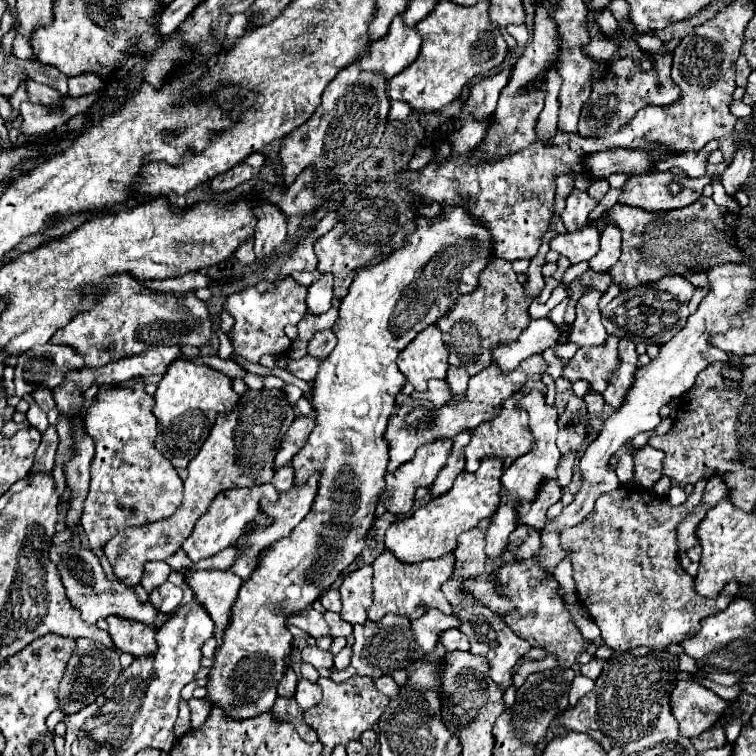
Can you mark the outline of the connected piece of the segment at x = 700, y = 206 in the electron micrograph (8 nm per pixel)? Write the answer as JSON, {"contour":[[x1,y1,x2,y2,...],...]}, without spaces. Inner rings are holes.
{"contour":[[700,197,700,201,672,211,646,211,618,203,608,211,608,221,622,229,622,259,608,271,620,289,634,289,666,275,708,273,716,265,746,259,744,249,736,245,736,227,726,223,726,213,712,197]]}

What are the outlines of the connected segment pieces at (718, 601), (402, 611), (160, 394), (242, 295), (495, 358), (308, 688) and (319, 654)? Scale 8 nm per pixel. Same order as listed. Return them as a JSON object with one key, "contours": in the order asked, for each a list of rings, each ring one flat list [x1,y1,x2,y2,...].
{"contours":[[[698,481,684,505,670,507,652,489,624,483,616,493,602,495,584,521,560,531,560,545,568,551,574,567,578,599,614,651,640,645,666,649,672,643,682,643,700,631,704,617,718,613,734,599,740,587,736,581,730,581,716,599,698,595,694,579,678,561,676,525,700,503,702,489,704,481]],[[384,551,374,561,374,583,372,583,374,601,368,609,368,619,380,621,386,613,396,613,404,617,422,617,426,609,432,609,432,607,440,609,444,615,452,615,452,607,440,591,440,587,444,585,444,581,452,577,452,573,454,573,454,563,450,553,438,559,408,565,408,563,396,561,396,557]],[[176,359,168,367,164,379,158,383,154,393,156,405,152,413,158,419,158,437,156,447,172,461,174,467,186,467,200,447,204,445,210,429,216,423,216,415,220,411,236,409,240,395,232,387,232,379,220,371,214,371,206,365,192,363,188,359]],[[290,275,280,281,258,281,252,287,232,293,226,299,224,307,236,319,230,333,234,353,242,355,252,363,258,363,262,355,286,355,290,351,292,339,286,337,284,327,298,325,298,321,306,315,308,311,306,295,308,295,308,289,296,283]],[[536,319,520,333,512,343,500,343,492,349,492,363,498,363,502,373,514,371,530,355,542,353,548,347,554,347,562,339,562,333,550,319]],[[300,679,300,681,298,681,298,687,296,687,294,699,298,701,300,709,306,711,306,709,316,707,316,705,320,703,322,693,320,693,320,687,318,687,316,683,310,683,310,681,306,681,306,679]],[[314,645,314,647,304,647,300,655,302,655,302,661,304,661,304,663,314,665,316,669,322,669,322,667,332,669,332,667,334,667,334,663,332,663,332,653,330,653,330,651,322,651,322,649,318,649,316,645]]]}

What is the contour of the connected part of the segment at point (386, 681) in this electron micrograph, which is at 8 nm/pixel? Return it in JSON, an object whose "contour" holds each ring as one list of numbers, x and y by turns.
{"contour":[[388,675,388,677,380,677,380,679,376,679,374,681,376,683,376,687,384,693,384,695,388,695,388,697,398,697,400,695,400,685]]}

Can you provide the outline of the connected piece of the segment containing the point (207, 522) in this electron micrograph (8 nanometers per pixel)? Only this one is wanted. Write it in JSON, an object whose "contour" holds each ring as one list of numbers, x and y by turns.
{"contour":[[260,485,256,489,230,489,230,491,218,493,214,497,214,501,210,503,210,509,196,521,192,535,184,541,182,549,186,551,186,555,194,563,198,563,200,559,212,557,218,551,230,547,240,537,240,533,244,533,246,525,264,523,264,513,260,513,260,507,258,507,258,501,262,497,278,497,278,495,276,495,274,487,270,487,270,485]]}

